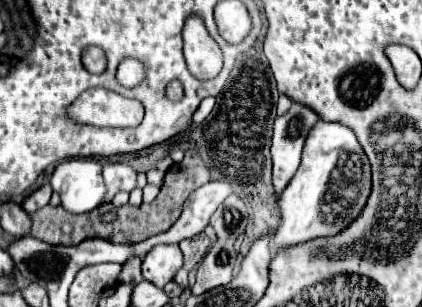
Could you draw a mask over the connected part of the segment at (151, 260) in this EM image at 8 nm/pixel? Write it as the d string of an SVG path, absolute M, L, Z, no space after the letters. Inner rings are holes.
M155 245L143 259L143 279L163 287L181 269L181 263L179 245Z

